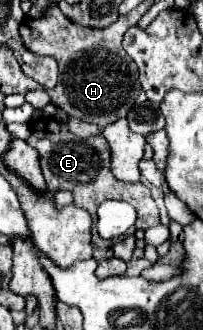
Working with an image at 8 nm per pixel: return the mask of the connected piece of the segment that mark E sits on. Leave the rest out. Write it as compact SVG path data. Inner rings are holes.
M41 118L37 122L31 124L31 136L27 140L31 146L35 146L39 150L39 158L41 158L41 170L47 182L47 188L51 192L57 190L71 190L75 196L75 204L79 204L79 208L85 208L95 222L95 212L97 206L105 200L125 200L131 202L133 208L137 210L137 224L135 224L135 232L137 230L147 230L151 226L159 224L159 210L157 204L151 198L151 192L147 186L143 184L123 184L119 182L109 168L109 146L107 140L99 134L99 136L91 136L91 138L79 138L75 134L69 132L67 124L57 122L53 118Z

